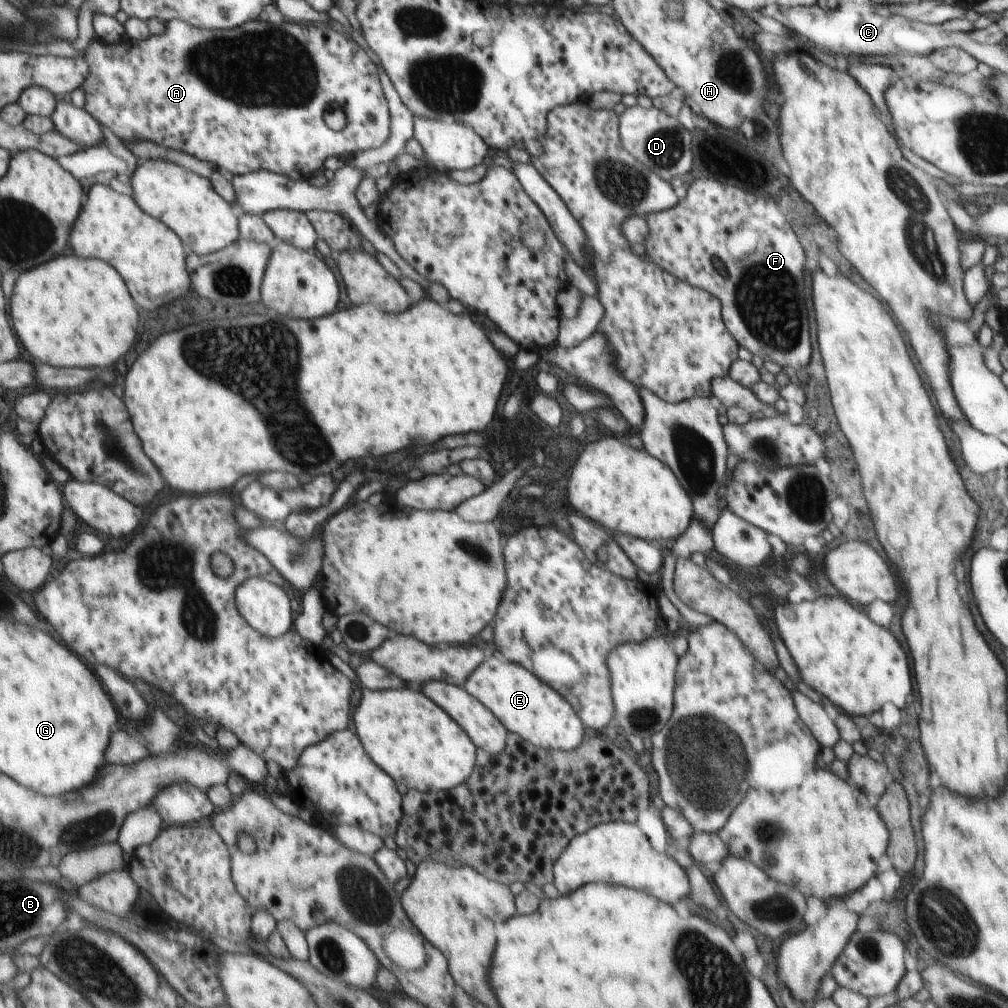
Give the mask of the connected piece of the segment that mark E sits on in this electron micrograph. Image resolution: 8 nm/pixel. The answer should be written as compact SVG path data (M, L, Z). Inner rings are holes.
M497 652L492 654L496 656L486 655L464 681L466 692L485 704L509 732L528 743L546 750L574 750L584 738L584 726L570 703L523 666L510 662Z

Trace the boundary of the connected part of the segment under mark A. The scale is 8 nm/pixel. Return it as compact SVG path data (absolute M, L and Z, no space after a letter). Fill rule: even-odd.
M260 19L244 23L241 27L228 29L202 29L181 20L171 20L166 23L164 34L150 35L143 41L122 40L118 45L107 45L103 42L90 42L87 54L84 56L90 65L90 74L82 86L86 92L85 109L94 120L104 124L118 138L126 141L146 139L157 142L162 146L187 152L198 160L211 162L220 168L228 169L234 175L245 175L252 171L272 171L287 176L295 181L306 181L315 172L324 169L324 162L332 158L348 160L354 153L377 149L391 133L391 116L389 106L379 79L377 66L368 57L366 50L359 46L350 36L338 33L326 24L316 26L299 26L284 20L279 25ZM331 102L340 104L346 115L346 127L334 132L324 123L324 112Z

